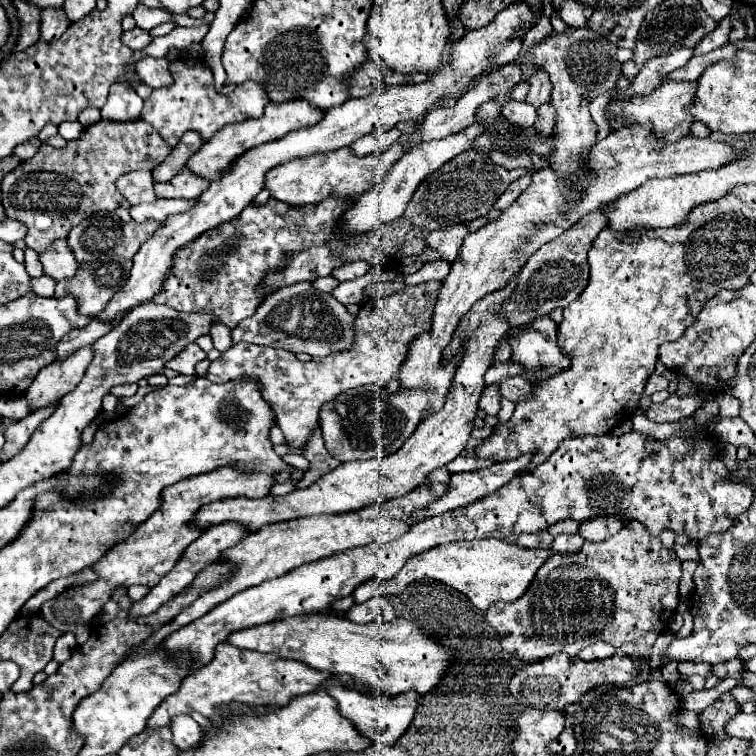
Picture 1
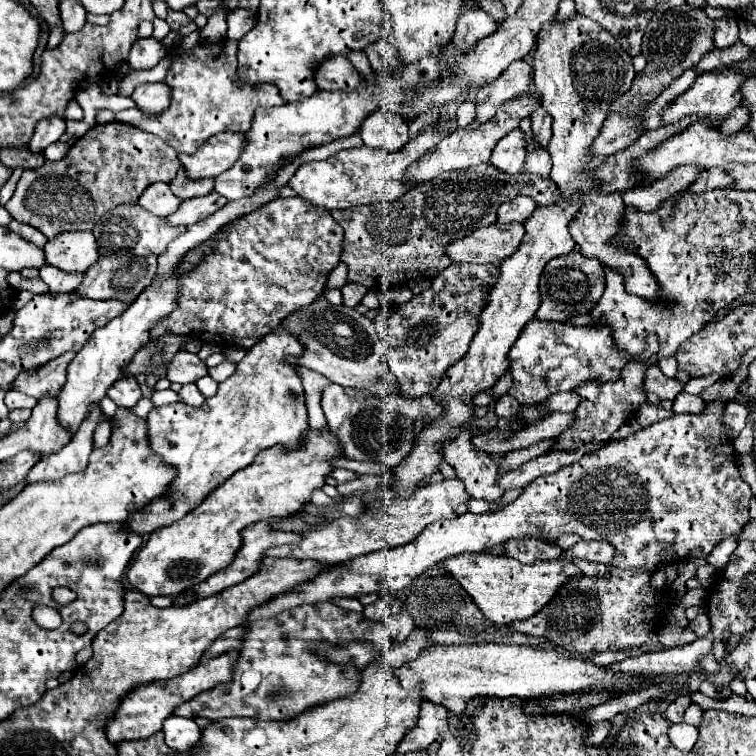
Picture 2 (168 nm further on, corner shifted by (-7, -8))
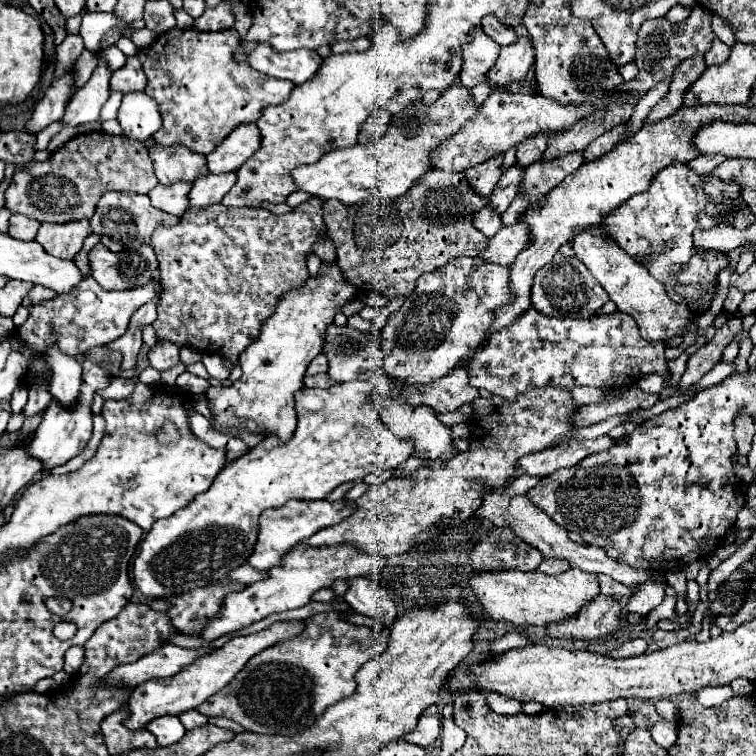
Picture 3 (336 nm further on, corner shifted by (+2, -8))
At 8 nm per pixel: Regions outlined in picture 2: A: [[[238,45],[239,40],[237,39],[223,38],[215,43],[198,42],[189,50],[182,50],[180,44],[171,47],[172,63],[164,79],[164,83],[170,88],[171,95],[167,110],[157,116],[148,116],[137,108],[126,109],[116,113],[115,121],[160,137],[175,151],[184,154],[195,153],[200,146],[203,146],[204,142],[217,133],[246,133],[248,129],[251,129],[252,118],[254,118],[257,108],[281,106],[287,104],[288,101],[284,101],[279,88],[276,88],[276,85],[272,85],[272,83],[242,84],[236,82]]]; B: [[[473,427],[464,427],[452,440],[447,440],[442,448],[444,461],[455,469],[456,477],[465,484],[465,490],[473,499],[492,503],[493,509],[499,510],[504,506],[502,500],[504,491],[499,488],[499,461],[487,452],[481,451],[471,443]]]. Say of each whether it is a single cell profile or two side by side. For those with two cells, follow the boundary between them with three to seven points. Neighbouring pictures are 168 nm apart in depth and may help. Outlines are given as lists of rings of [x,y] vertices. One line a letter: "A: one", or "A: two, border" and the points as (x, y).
A: one
B: one

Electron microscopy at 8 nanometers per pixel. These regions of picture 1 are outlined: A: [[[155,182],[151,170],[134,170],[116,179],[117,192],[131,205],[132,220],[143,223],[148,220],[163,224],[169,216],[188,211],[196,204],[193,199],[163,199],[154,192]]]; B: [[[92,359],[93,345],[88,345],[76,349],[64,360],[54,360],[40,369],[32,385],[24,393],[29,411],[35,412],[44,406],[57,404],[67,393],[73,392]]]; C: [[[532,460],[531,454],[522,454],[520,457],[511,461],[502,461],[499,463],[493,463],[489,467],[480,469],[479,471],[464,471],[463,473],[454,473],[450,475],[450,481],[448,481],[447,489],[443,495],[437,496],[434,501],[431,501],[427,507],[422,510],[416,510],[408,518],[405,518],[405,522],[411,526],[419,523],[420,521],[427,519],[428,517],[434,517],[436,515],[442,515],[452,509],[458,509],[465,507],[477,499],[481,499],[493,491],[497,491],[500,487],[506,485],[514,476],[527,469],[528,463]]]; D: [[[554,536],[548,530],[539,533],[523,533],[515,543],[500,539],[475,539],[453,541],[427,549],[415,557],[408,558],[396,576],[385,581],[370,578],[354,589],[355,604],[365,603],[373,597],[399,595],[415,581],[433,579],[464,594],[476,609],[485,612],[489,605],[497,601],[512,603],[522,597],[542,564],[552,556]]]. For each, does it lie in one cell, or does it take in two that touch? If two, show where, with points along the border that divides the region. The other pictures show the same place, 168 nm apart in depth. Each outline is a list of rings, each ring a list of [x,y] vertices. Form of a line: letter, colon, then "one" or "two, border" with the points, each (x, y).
A: two, border (158, 198), (152, 201), (139, 202), (131, 206)
B: one
C: one
D: two, border (515, 543), (527, 548), (540, 547), (550, 549)

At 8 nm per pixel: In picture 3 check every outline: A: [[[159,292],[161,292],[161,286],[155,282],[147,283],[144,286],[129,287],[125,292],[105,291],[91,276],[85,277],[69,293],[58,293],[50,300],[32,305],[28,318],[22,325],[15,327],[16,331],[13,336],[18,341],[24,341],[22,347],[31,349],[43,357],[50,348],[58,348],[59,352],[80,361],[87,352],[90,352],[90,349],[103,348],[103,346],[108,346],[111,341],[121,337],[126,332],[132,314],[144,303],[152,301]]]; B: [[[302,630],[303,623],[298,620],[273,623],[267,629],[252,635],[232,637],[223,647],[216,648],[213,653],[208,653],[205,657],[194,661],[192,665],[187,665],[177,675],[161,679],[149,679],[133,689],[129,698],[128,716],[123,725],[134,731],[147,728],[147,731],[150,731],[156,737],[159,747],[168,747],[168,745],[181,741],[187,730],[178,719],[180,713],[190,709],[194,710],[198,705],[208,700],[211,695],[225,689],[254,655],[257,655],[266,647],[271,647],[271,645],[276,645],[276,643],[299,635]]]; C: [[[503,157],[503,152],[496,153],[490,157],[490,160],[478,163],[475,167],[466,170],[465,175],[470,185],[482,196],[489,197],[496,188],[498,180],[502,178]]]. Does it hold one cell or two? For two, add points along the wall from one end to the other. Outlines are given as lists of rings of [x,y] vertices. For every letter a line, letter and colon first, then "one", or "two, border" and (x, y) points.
A: one
B: two, border (177, 716), (175, 714), (159, 716), (154, 718), (146, 727)
C: one

